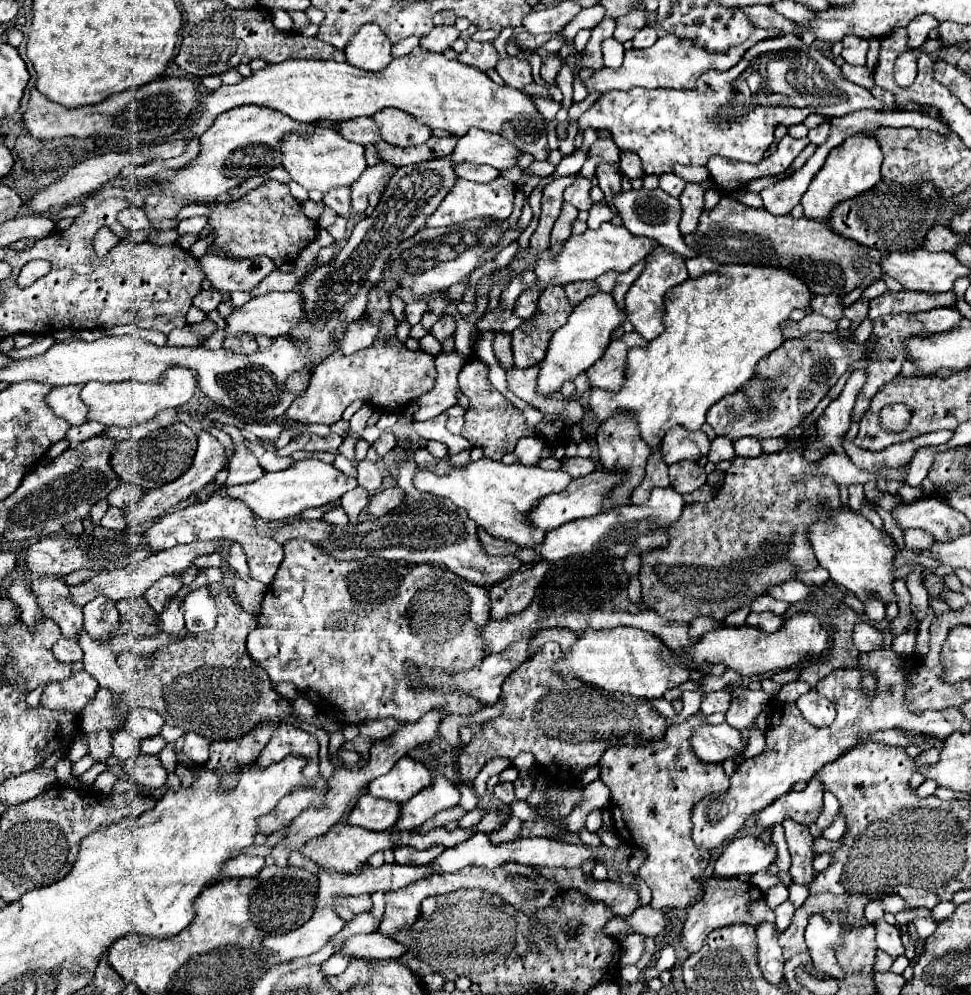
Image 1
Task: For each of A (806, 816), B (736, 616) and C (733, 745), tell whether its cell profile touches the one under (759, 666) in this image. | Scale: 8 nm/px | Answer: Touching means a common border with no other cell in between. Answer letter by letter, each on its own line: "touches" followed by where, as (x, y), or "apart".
A: apart
B: touches (733, 626)
C: apart

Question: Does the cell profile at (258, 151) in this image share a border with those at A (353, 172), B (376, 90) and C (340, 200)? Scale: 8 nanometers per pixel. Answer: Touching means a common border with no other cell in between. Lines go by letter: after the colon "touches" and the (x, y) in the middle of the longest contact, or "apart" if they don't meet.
A: touches (304, 136)
B: touches (270, 109)
C: apart

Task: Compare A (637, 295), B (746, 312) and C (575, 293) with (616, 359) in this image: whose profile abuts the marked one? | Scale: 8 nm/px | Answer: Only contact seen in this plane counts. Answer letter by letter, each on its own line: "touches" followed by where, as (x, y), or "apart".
A: touches (641, 335)
B: touches (626, 370)
C: apart

